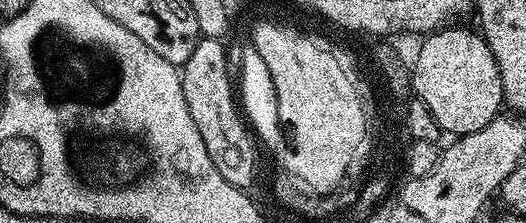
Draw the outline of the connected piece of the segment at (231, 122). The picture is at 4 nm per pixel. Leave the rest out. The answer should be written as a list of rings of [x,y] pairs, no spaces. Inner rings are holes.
[[[202,38],[197,41],[195,50],[191,50],[191,58],[179,68],[183,98],[187,98],[187,110],[191,110],[191,118],[203,138],[203,146],[207,146],[211,162],[215,162],[215,170],[219,170],[231,186],[249,190],[257,176],[255,140],[239,111],[235,84],[229,81],[229,60],[223,45],[221,40]]]

